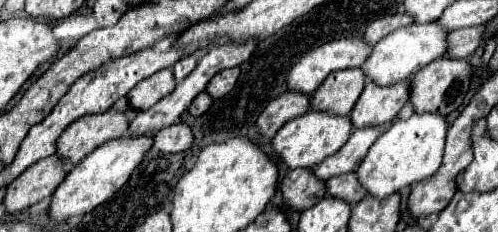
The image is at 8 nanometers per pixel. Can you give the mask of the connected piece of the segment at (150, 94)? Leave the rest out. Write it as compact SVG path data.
M165 68L155 72L153 76L141 80L129 94L129 104L133 110L147 110L151 106L155 106L161 98L165 98L169 92L173 92L175 88L175 78L173 78L173 70Z

